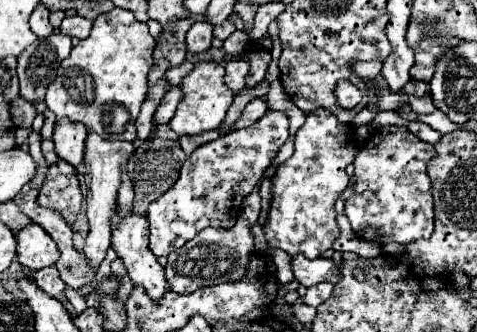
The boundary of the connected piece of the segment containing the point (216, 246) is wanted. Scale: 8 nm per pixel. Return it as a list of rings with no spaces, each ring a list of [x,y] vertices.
[[[255,187],[255,191],[249,197],[245,197],[237,225],[231,227],[231,231],[207,227],[201,231],[201,235],[185,243],[185,247],[181,247],[179,251],[173,251],[167,257],[167,267],[165,267],[165,275],[171,291],[193,293],[201,287],[241,281],[249,265],[249,255],[255,251],[251,227],[255,225],[259,211],[261,211],[261,197],[259,197],[259,189]]]

